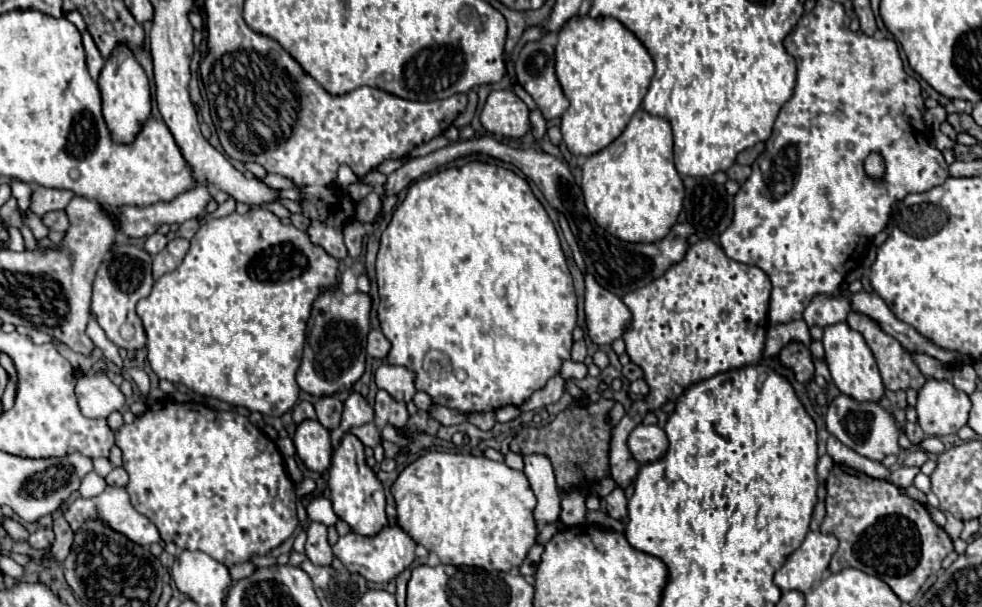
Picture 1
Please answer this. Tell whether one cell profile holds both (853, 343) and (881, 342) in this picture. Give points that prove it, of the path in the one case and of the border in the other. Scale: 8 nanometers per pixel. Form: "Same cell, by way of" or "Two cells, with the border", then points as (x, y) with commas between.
Two cells, with the border (845, 322), (853, 331), (863, 335), (869, 349), (873, 352), (886, 390)

